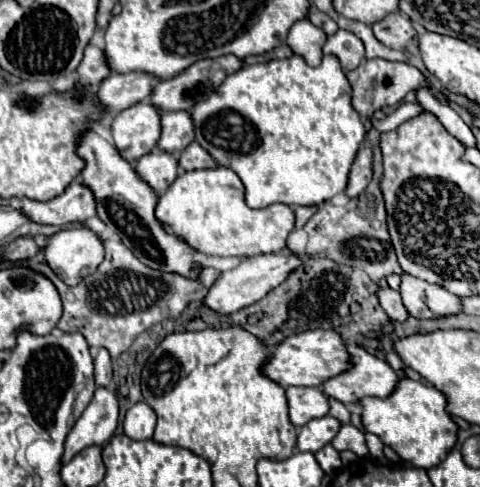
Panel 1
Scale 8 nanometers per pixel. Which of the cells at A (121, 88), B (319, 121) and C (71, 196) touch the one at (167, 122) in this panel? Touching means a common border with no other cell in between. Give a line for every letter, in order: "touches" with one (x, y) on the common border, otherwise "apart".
A: apart
B: touches (193, 124)
C: apart

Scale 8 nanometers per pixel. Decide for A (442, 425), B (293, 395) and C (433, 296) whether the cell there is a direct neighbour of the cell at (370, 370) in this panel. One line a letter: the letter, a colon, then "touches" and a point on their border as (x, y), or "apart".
A: touches (380, 397)
B: touches (324, 393)
C: apart

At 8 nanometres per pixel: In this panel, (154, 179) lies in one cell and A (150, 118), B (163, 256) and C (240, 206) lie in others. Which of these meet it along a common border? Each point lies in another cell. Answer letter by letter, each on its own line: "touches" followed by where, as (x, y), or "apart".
A: touches (147, 153)
B: touches (146, 182)
C: touches (171, 183)

